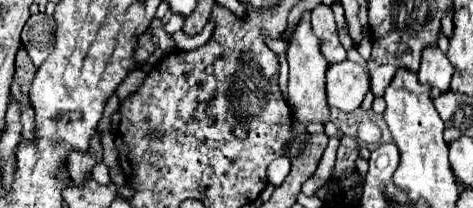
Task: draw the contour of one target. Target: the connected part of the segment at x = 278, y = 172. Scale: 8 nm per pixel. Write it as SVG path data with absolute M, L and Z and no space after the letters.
M281 156L281 158L273 160L273 162L269 164L269 168L267 168L269 182L271 182L273 186L279 186L279 184L281 184L281 182L287 178L289 168L291 168L291 164L289 164L289 160L287 160L285 156Z

